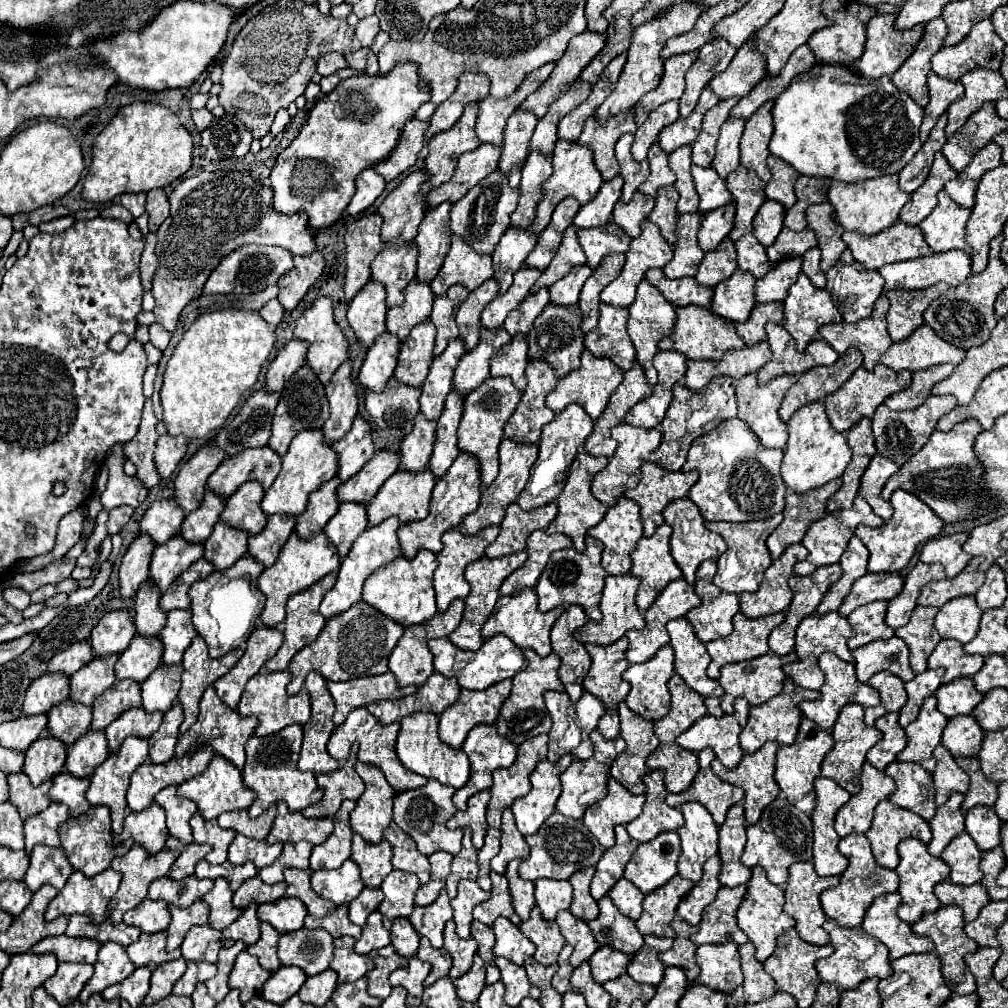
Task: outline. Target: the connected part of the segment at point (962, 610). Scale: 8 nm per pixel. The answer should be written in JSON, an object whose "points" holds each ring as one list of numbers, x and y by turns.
{"points":[[960,596,940,608,934,626,942,638,954,638,966,644,978,632,980,614,982,610,978,608,974,596]]}

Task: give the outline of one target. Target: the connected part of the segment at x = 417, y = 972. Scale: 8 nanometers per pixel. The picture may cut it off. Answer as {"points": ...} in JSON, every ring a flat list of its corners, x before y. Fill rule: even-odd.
{"points":[[412,956,406,968,398,968,390,974,392,986,404,986,408,990,408,1004,412,1000,412,1006,422,1004,422,992,424,992,424,980,430,972,430,964,420,960,418,956]]}

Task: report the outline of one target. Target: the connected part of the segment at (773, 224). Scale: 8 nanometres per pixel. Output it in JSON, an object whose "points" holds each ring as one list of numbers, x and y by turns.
{"points":[[766,200,754,216,754,236,760,244,770,246,778,238,780,230,784,228,786,208,772,200]]}

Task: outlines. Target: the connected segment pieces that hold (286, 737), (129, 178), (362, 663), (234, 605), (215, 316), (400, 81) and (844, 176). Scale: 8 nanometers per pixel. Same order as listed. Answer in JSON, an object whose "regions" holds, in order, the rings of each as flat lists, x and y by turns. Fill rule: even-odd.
{"regions":[[[292,724,284,730,280,730,276,736,258,738,252,736,246,742,246,764,242,768,242,776,248,788,256,792,256,800,250,806,250,818,258,818,264,810,268,810,270,804,284,800,292,812,300,812,312,804,316,804,322,798,322,788,316,784,316,778,312,772,300,772,296,768,298,756,302,746,302,726]],[[134,102,118,110,92,144,92,164,86,172,82,198,108,204,126,192,150,192,178,180,192,164,194,142,180,120,164,106]],[[358,600,350,610,338,614,336,618,330,618,318,638,302,648,292,660,290,660,290,672,292,682,288,684,288,694,294,696,302,688,306,674,310,670,318,670,326,680,342,682,352,680,360,676,374,676,374,674,386,674,388,672,388,656,400,636,404,634,404,626,396,624,396,620,384,616,364,600]],[[250,554,228,570,214,570,208,578,198,580,190,586,190,610,192,622,198,634,206,640,210,656,220,658,234,648,244,648,250,632,256,628,256,620,264,608,266,596,256,588,256,580,264,566]],[[228,308,218,312,206,312,200,318,196,318,190,324,190,328,184,332,182,340,178,342,162,376,164,384,160,390,160,400,164,408,164,424,168,434,204,438,208,432,222,428,226,418,232,414,234,406,238,404,240,396,258,380,258,374,264,362,268,362,272,348,274,348,274,332,262,320,262,316,258,316,258,312]],[[412,62,396,64,388,76,370,76,370,74,354,74,342,80,330,94,324,94,318,104,310,110,306,124,302,126,296,140,276,158,270,180,274,188,274,208,282,214,306,212,310,226,314,230,322,230,332,226,344,214,346,206,354,196,354,180,356,176,370,166,376,166,380,160,386,160,388,154,396,148,398,138,406,120,430,100,430,86,418,74,418,68]],[[816,64,812,70,796,76,772,108,774,134,768,146,772,156,782,158,802,176,828,178,844,184,858,184,862,180,898,174,922,146,918,138,922,108,906,92,900,92,888,76,872,80,872,84,862,80,866,78,848,68,830,64]]]}

